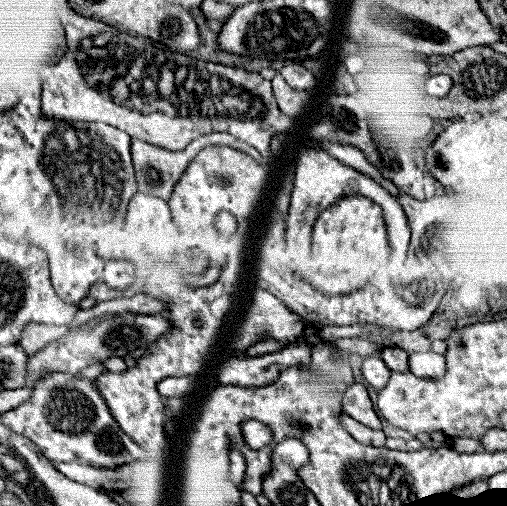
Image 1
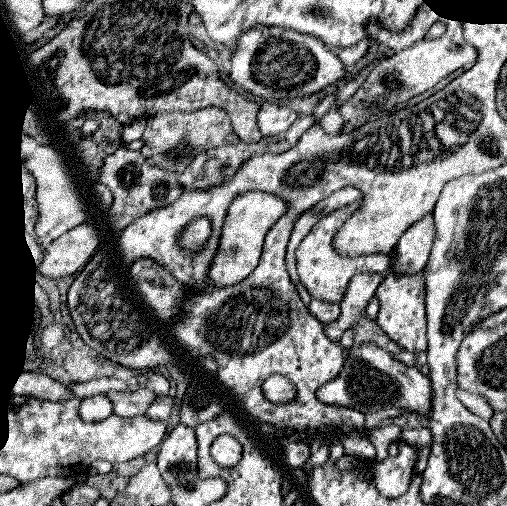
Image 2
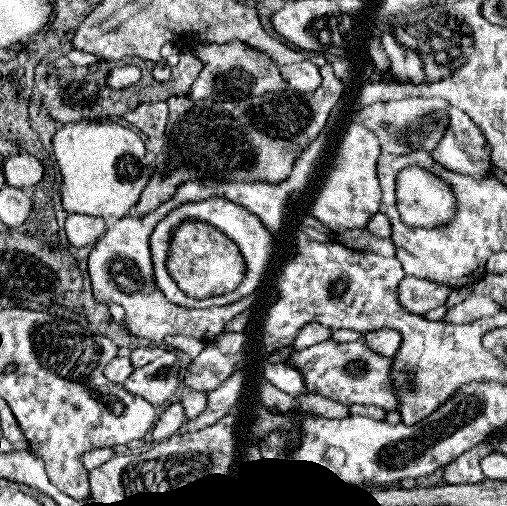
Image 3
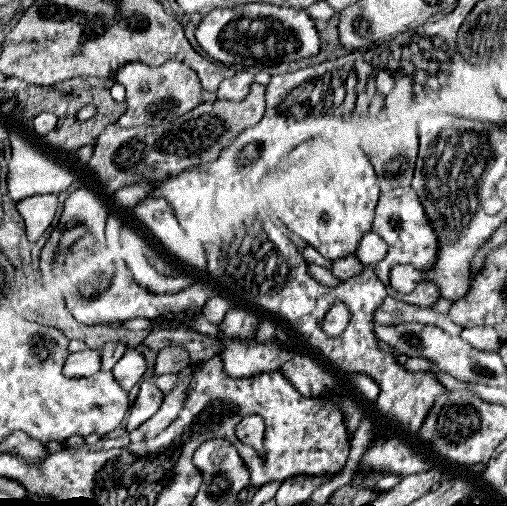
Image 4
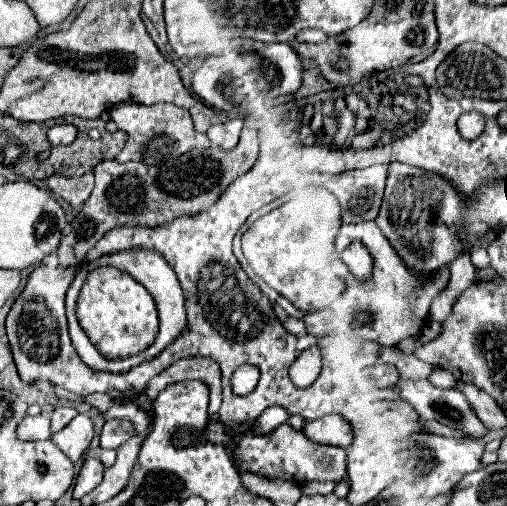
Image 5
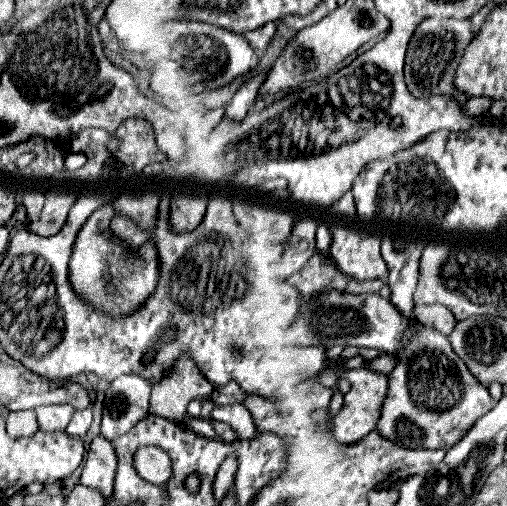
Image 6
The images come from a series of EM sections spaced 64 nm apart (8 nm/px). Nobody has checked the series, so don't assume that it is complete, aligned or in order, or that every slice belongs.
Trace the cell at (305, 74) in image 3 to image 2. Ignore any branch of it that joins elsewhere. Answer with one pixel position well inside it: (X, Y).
(274, 120)

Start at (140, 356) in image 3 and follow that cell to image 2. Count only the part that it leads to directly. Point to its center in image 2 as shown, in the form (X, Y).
(132, 404)

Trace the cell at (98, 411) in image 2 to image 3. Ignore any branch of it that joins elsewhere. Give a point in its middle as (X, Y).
(119, 371)

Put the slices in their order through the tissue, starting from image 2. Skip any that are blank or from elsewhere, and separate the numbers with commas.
2, 6, 1, 4, 5, 3

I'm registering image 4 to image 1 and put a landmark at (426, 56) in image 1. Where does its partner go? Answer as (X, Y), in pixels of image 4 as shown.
(51, 86)

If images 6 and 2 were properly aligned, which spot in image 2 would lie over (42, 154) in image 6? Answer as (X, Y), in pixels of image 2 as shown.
(109, 134)

